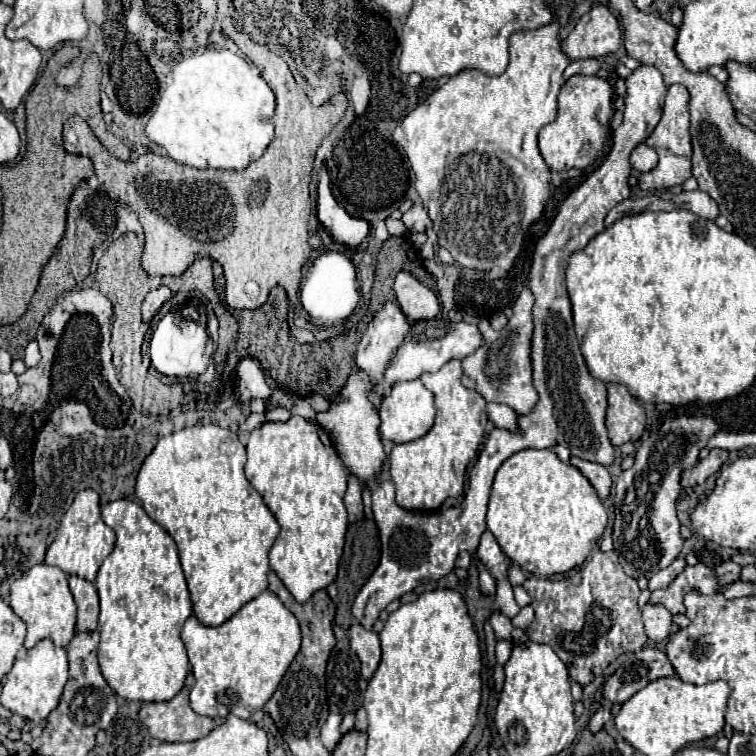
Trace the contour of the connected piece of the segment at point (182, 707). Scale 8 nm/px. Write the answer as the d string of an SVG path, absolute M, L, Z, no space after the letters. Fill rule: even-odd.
M193 675L187 677L185 687L171 699L161 703L143 703L139 711L141 723L149 729L151 737L175 743L195 741L209 735L223 719L197 715L189 707L189 689L193 687Z

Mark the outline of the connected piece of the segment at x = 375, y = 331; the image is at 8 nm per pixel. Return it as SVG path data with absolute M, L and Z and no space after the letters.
M387 301L371 319L365 341L361 337L357 345L355 363L369 373L373 383L381 379L387 363L391 361L397 345L405 339L407 331L409 321L397 303Z

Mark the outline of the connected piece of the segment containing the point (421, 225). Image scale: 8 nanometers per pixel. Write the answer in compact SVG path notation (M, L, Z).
M413 205L407 213L403 213L401 221L405 223L405 227L409 231L421 231L421 233L431 225L431 219L429 219L427 209L423 205Z

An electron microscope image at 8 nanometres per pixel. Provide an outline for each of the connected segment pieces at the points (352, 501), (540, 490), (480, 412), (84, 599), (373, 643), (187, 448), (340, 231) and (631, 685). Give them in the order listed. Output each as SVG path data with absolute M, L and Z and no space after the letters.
M349 475L349 487L345 493L345 507L349 513L349 521L361 521L363 519L363 503L361 503L361 485L355 475Z
M523 449L511 455L495 475L491 489L487 529L495 535L503 553L521 567L537 577L567 573L573 567L583 565L587 555L601 539L607 525L607 511L597 497L591 483L581 475L581 471L569 463L563 463L551 449Z
M453 359L445 363L437 373L423 373L423 385L435 393L437 417L433 429L411 443L395 445L391 461L391 479L395 483L395 501L409 511L433 511L439 509L447 497L461 497L465 485L465 471L469 461L477 459L479 447L485 435L485 399L461 385L461 361Z
M69 577L69 587L77 603L77 631L95 631L99 617L97 587L81 577Z
M353 623L349 629L349 641L351 641L351 649L355 649L361 661L361 675L369 681L381 661L379 635L373 629L365 629L363 625Z
M195 425L161 437L137 473L135 493L147 515L175 539L193 601L193 613L203 625L211 627L225 623L247 601L267 589L267 553L279 535L275 515L245 479L245 461L245 447L237 439L237 433L219 425Z
M323 167L319 171L319 197L317 197L317 217L331 233L331 237L339 243L345 243L357 249L363 239L369 235L369 225L365 219L351 217L345 209L339 207L335 201L331 187L329 187L329 173Z
M639 649L623 657L613 677L605 683L605 703L623 703L649 681L673 677L675 669L661 649Z

